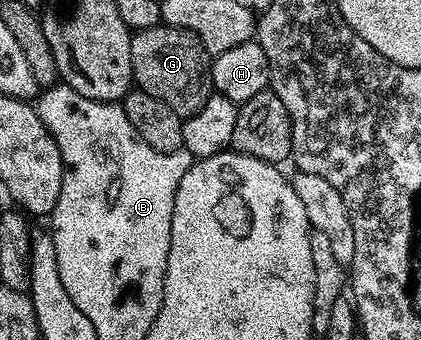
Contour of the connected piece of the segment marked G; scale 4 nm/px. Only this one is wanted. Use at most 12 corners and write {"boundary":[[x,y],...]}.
{"boundary":[[191,32],[130,37],[134,84],[183,118],[214,92]]}

